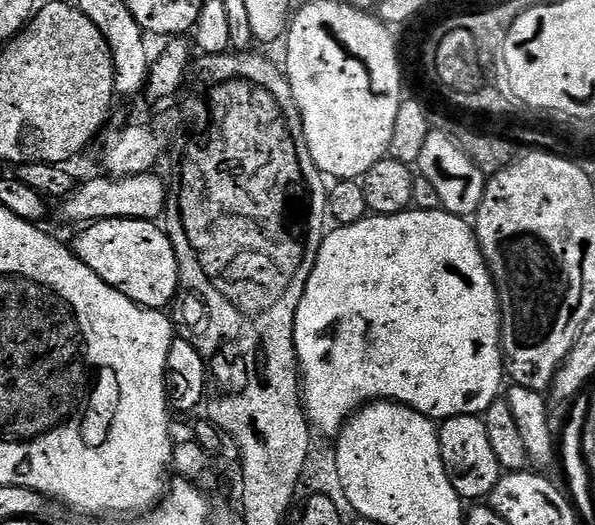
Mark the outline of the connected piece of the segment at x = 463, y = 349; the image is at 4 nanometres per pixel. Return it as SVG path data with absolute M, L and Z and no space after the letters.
M410 210L394 216L370 214L359 222L342 224L332 230L334 232L325 241L320 241L317 261L311 270L307 290L303 290L303 298L297 307L293 331L299 380L303 385L303 403L310 425L329 438L336 437L348 417L374 400L405 404L434 422L444 422L453 416L481 416L487 406L491 406L491 402L502 395L501 379L504 381L507 373L501 350L501 304L497 301L497 287L493 285L493 275L483 258L476 231L471 227L470 221L444 210Z

